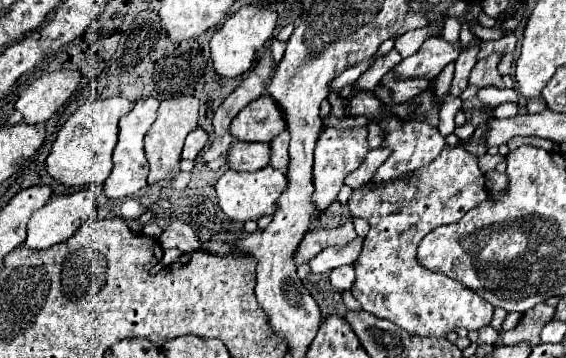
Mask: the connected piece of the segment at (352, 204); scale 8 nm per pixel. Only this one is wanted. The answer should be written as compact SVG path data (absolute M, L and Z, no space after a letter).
M460 144L444 146L434 162L416 170L408 180L390 180L370 188L356 188L348 202L350 214L360 216L370 224L364 248L354 262L356 280L350 288L362 310L386 318L402 330L422 338L446 338L446 334L456 332L458 328L480 330L488 326L494 314L490 302L462 282L430 272L416 262L416 248L424 234L436 226L458 222L486 198L486 178L478 168L478 160Z

